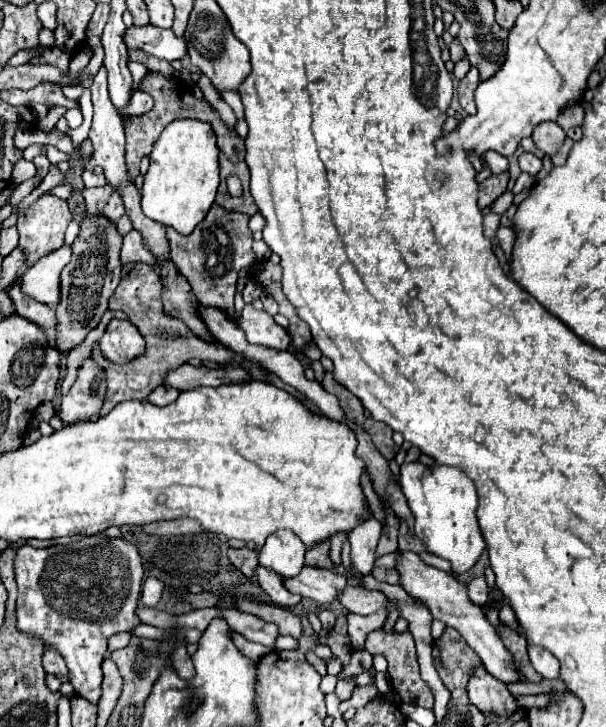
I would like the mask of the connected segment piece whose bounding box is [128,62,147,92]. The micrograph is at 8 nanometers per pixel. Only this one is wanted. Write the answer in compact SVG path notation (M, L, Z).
M128 62L128 67L133 77L133 88L132 91L135 92L138 89L139 82L145 76L147 72L146 66L138 62Z

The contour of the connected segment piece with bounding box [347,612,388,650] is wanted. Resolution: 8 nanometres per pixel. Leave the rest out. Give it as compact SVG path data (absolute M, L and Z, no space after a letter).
M376 612L376 614L370 614L370 616L349 613L347 620L350 646L354 648L354 650L364 650L364 644L366 644L368 634L374 632L374 630L378 630L378 628L382 628L386 614L388 614L388 612Z

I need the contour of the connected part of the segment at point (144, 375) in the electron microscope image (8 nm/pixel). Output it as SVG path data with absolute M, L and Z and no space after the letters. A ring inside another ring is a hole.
M146 262L124 264L122 280L110 298L110 310L126 312L128 320L144 336L146 352L142 356L138 356L138 360L118 366L118 364L110 364L98 352L98 342L94 344L90 358L96 360L96 364L100 364L106 370L106 378L108 378L108 392L106 392L106 400L100 410L100 416L110 412L116 404L120 404L124 400L146 400L146 396L162 382L164 374L170 368L176 368L176 366L188 362L190 358L210 360L210 362L218 362L218 364L232 362L236 358L236 352L230 352L230 348L226 348L224 344L220 344L220 342L210 344L206 340L198 340L198 336L194 336L190 332L190 328L186 328L186 324L182 324L182 320L168 318L162 310L162 288L166 288L166 286L162 284L162 278L154 272L154 268L150 264L146 264Z

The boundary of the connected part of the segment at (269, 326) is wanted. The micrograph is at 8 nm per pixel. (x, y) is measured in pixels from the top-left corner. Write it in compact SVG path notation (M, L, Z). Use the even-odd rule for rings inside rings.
M246 304L238 318L234 316L228 316L228 318L238 328L242 328L242 332L246 334L246 340L250 340L252 344L262 344L276 350L286 350L290 344L290 336L286 328L276 324L274 318L264 310L256 310L252 304Z

